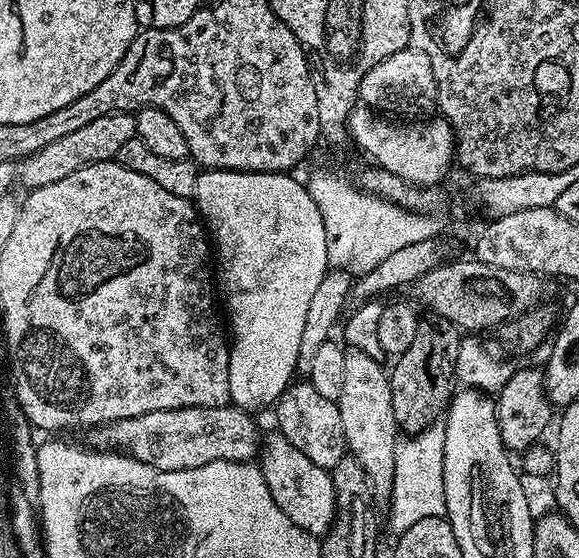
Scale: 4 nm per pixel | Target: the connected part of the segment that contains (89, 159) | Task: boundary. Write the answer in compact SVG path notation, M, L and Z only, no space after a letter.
M109 112L102 118L95 118L80 130L67 134L64 138L56 138L54 142L36 150L31 156L25 156L17 161L18 180L23 184L23 189L29 190L48 186L48 182L60 182L60 178L68 178L76 170L89 164L98 164L101 160L113 160L118 155L120 146L124 142L135 139L134 116L128 112Z

